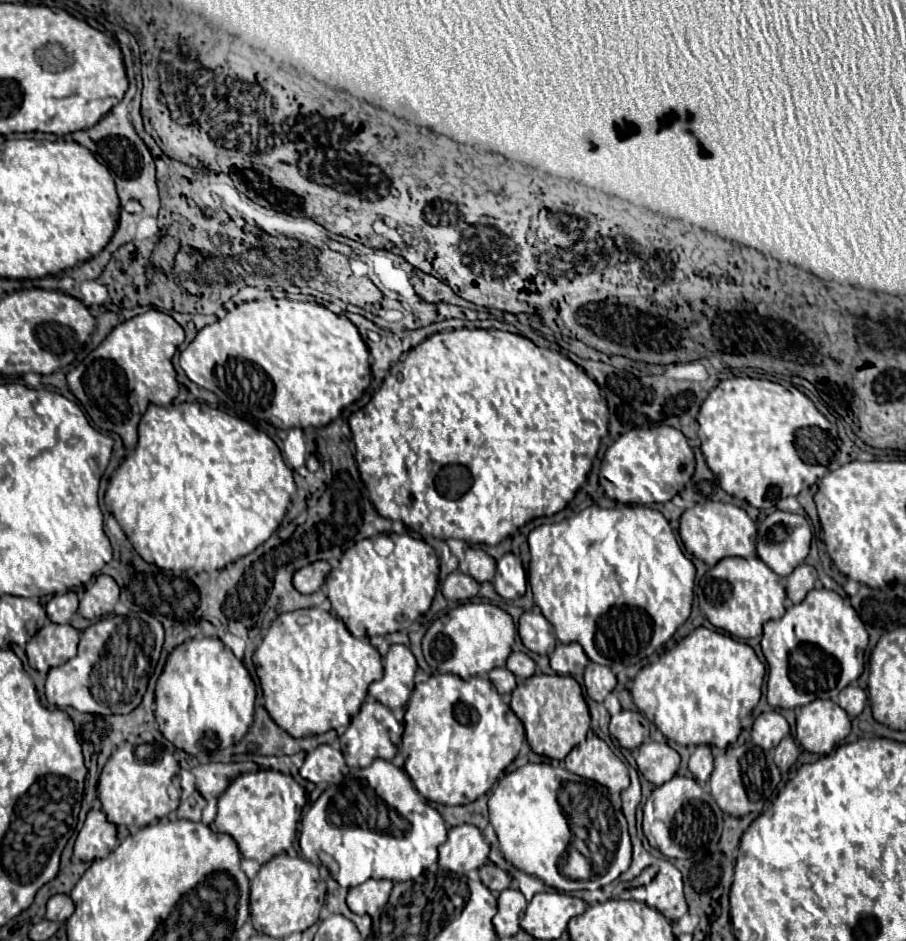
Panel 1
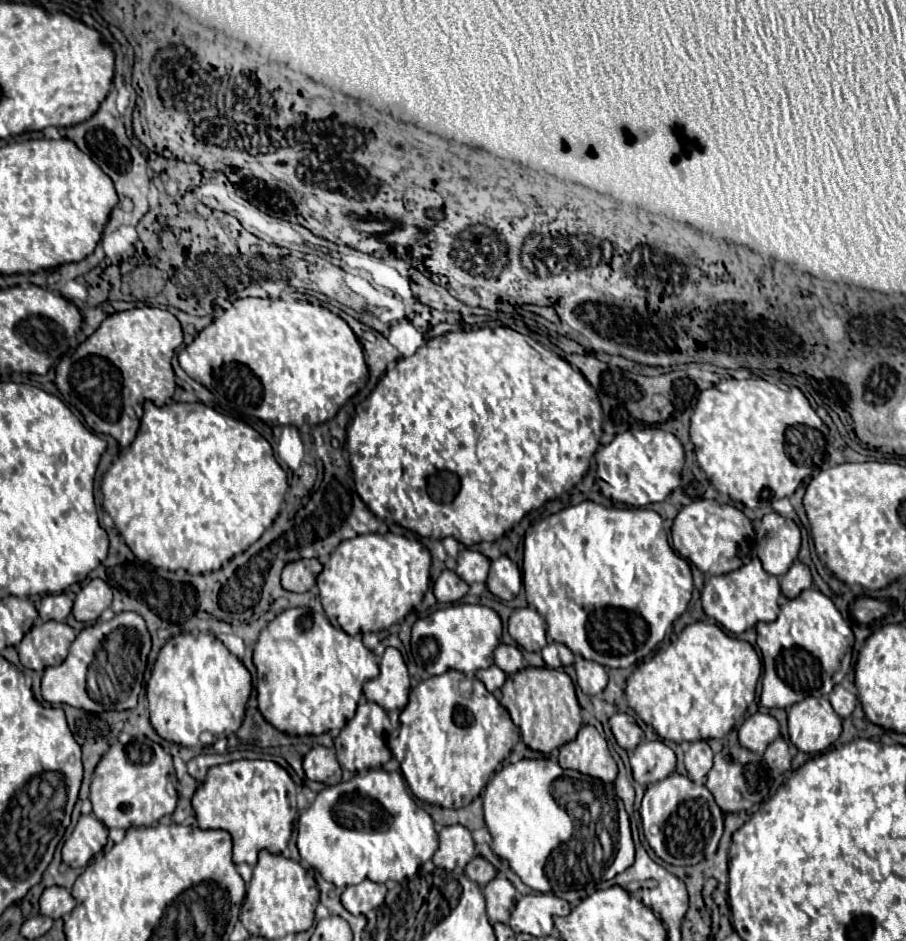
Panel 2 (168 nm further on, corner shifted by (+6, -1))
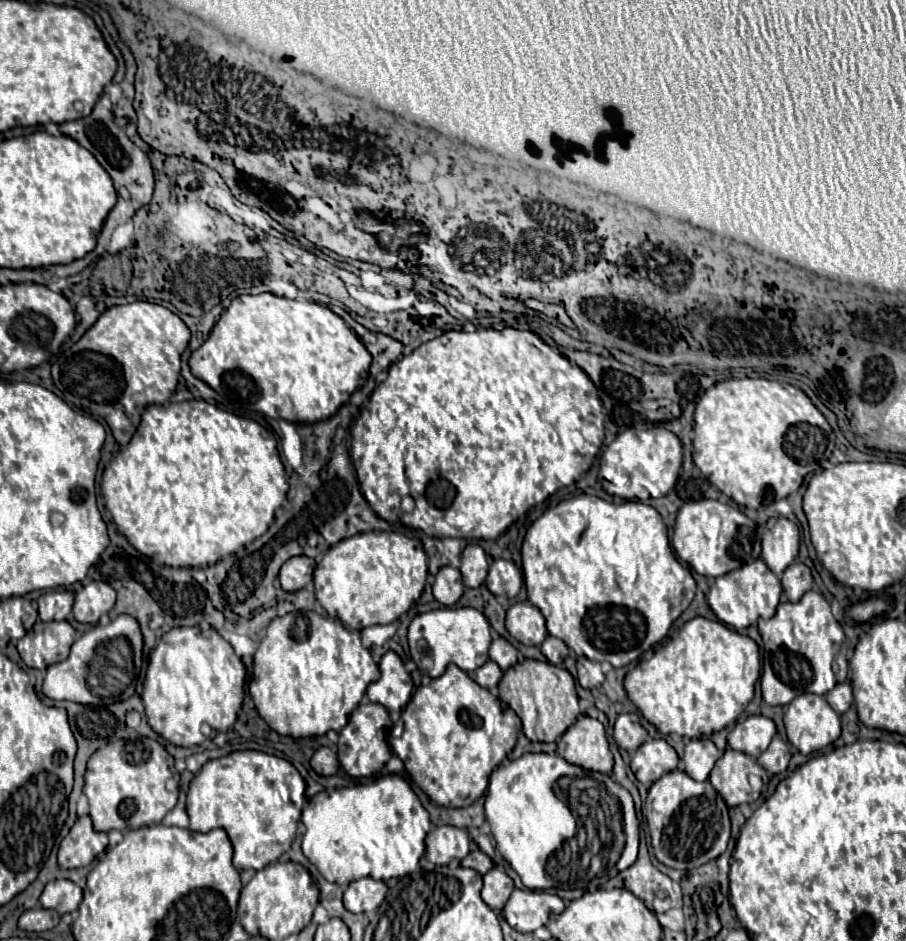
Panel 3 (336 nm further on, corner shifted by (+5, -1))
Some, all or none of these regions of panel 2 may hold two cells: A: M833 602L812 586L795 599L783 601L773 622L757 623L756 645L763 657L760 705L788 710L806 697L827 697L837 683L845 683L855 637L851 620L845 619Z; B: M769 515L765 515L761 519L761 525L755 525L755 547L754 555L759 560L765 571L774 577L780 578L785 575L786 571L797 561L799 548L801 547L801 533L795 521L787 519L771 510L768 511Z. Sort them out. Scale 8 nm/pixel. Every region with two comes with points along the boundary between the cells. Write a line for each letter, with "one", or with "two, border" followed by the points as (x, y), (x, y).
A: one
B: one

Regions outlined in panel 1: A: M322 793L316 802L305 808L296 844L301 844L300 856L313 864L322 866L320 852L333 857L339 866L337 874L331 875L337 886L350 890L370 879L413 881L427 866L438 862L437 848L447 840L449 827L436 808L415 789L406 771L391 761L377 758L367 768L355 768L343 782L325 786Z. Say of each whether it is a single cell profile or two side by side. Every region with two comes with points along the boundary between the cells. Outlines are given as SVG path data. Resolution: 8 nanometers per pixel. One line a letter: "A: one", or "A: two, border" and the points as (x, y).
A: one

